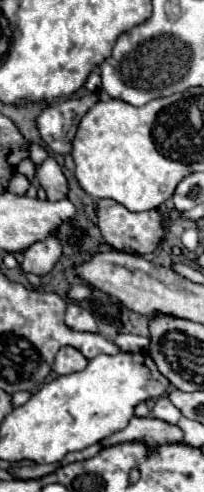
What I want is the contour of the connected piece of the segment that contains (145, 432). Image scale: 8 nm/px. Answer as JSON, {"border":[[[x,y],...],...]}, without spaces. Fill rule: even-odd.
{"border":[[[133,417],[125,429],[115,431],[113,435],[105,437],[101,441],[103,447],[111,447],[123,441],[145,441],[147,445],[155,447],[161,443],[181,443],[183,441],[183,431],[171,423],[163,423],[161,419],[155,417]]]}

